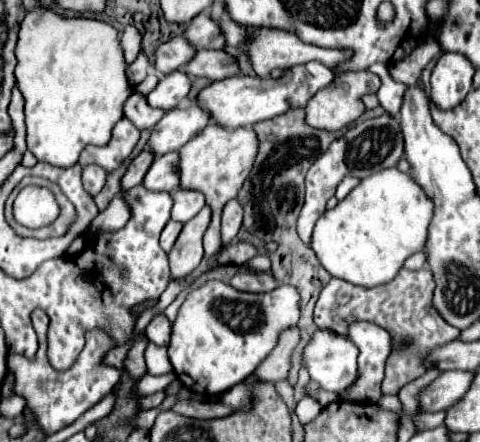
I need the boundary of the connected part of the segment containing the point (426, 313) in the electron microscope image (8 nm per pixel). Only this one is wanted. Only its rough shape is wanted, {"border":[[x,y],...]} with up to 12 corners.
{"border":[[430,269],[364,289],[332,279],[314,323],[370,321],[410,345],[388,357],[384,395],[428,371],[460,331],[432,305]]}

